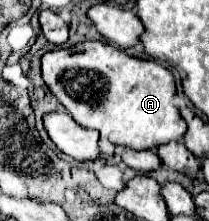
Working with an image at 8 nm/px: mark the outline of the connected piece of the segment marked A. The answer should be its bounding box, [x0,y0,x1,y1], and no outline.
[42,41,186,151]

